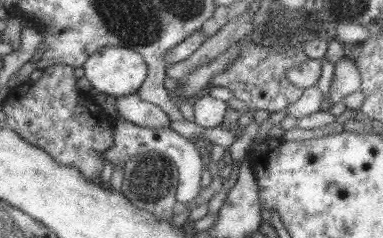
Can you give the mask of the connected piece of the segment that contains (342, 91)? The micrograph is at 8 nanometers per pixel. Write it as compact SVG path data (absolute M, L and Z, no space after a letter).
M343 56L336 61L334 66L334 75L331 81L330 91L326 98L323 98L321 109L328 112L336 102L343 101L343 98L360 90L362 80L360 72L356 66L356 59Z

